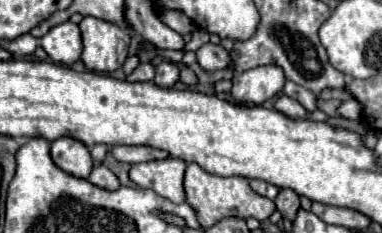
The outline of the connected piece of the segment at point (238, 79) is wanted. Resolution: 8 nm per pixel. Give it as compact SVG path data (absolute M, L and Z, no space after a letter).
M263 65L243 73L235 73L231 97L243 105L263 105L275 97L285 83L283 69L277 65Z

